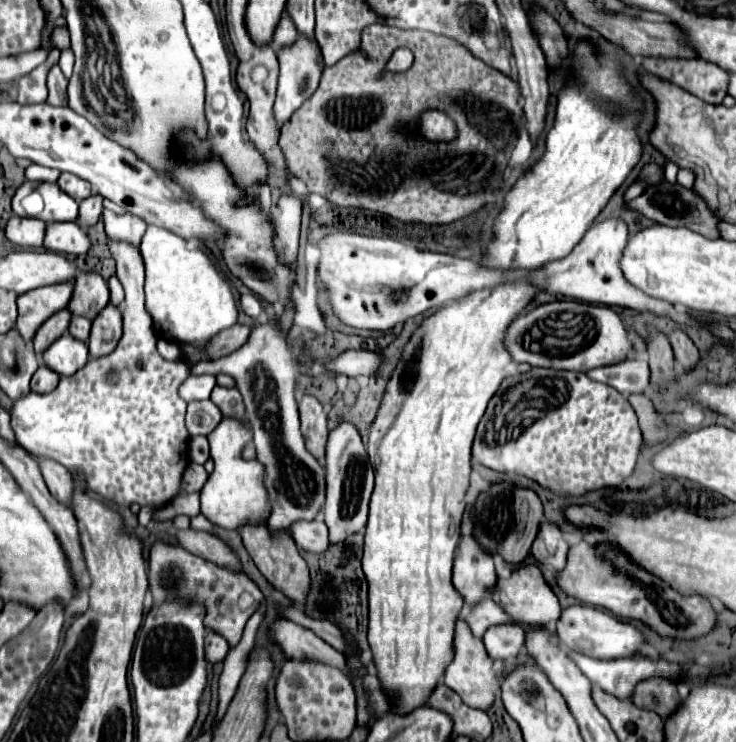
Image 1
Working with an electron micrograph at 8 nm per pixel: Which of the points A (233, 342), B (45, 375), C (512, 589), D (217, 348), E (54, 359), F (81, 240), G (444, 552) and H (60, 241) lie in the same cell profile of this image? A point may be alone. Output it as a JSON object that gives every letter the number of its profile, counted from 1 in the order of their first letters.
{"A":1,"B":2,"C":3,"D":1,"E":4,"F":5,"G":6,"H":5}

